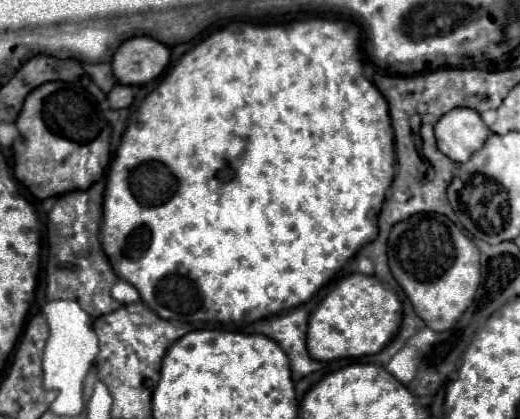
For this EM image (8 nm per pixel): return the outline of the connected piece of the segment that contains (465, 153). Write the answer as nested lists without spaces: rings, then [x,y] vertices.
[[[453,108],[435,124],[437,146],[441,140],[441,152],[457,164],[467,162],[477,150],[481,150],[489,134],[491,130],[471,108]]]

